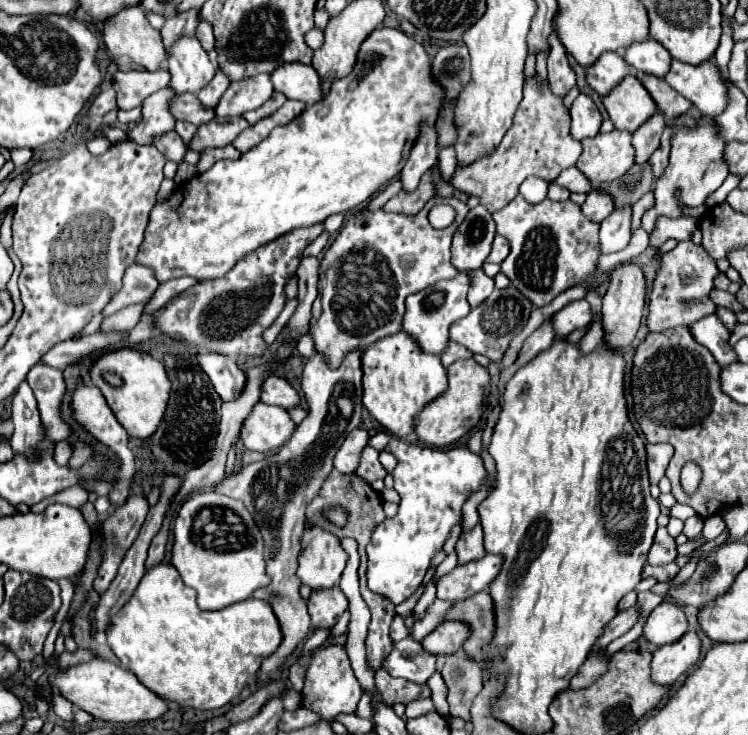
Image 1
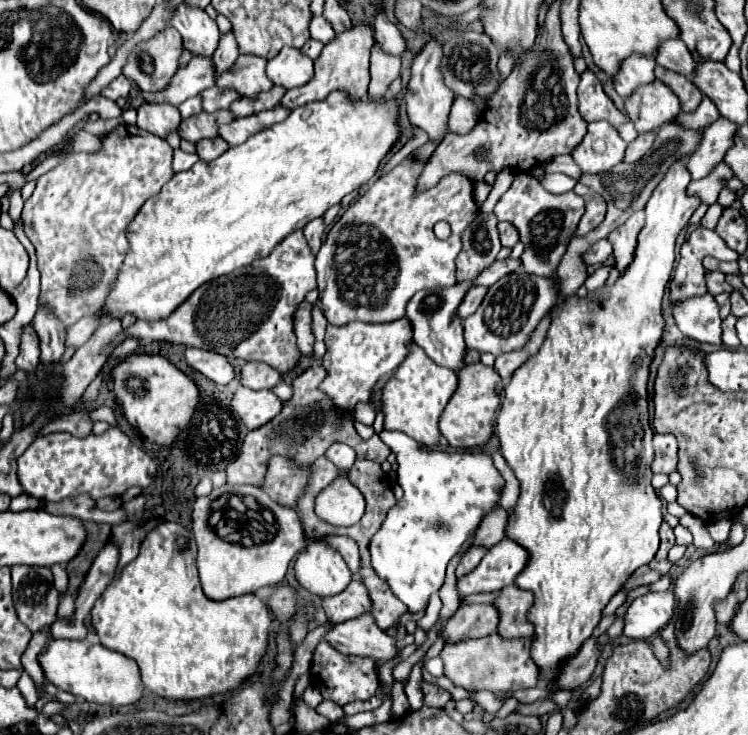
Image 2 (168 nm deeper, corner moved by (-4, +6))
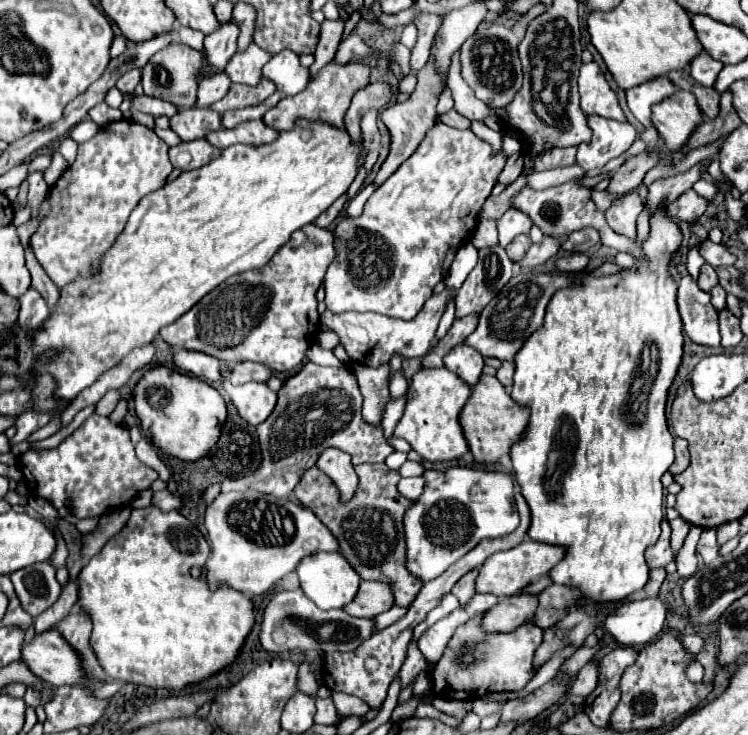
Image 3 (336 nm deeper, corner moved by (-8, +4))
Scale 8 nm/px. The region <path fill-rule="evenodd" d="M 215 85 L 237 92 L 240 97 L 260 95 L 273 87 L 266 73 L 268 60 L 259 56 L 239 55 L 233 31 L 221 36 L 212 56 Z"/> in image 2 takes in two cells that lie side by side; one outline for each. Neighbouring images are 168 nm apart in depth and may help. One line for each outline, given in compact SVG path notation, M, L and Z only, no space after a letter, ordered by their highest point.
M233 31L221 36L216 52L212 56L216 77L233 68L239 55L238 46L234 40Z
M240 55L231 70L216 77L218 88L237 92L240 97L260 95L273 87L266 73L268 60L259 56Z

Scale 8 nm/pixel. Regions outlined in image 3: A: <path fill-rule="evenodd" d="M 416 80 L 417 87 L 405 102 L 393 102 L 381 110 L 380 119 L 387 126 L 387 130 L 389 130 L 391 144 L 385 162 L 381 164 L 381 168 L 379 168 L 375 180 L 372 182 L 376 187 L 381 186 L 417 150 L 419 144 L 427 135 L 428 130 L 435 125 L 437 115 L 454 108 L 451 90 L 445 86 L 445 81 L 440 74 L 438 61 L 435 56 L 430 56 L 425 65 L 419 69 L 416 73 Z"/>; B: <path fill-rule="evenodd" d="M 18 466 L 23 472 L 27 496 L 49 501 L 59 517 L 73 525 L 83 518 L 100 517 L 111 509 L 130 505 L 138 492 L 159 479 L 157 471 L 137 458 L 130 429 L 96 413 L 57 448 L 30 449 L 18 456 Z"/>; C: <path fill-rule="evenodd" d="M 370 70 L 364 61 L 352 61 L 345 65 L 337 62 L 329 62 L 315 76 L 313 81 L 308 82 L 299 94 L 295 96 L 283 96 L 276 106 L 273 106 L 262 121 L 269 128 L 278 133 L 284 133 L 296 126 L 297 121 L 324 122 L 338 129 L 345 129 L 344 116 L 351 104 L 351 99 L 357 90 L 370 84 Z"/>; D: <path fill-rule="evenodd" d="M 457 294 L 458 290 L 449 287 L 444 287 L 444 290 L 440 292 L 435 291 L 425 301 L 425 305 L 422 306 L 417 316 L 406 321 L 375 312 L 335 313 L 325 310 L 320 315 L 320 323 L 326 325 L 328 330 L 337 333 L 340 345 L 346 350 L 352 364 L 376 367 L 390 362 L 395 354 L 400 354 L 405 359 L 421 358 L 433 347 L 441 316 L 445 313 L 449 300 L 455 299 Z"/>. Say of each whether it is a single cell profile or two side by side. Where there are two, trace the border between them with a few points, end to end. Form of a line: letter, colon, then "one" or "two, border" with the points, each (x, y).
A: two, border (445, 86), (441, 90), (435, 106), (436, 115)
B: one
C: one
D: one

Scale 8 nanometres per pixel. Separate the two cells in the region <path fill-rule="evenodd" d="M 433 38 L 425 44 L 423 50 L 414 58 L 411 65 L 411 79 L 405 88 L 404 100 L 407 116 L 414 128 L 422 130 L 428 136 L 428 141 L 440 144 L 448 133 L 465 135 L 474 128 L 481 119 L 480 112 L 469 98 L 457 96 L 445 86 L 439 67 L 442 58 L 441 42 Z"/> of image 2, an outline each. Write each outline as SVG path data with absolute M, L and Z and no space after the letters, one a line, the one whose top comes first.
M433 38L429 43L425 44L423 50L414 58L411 65L411 79L405 88L404 100L407 107L407 116L414 128L422 130L428 136L428 141L433 144L440 144L448 134L449 114L455 95L445 86L439 67L442 58L441 42L436 42L437 38Z
M455 95L455 101L449 114L448 133L465 135L480 119L480 112L469 98Z

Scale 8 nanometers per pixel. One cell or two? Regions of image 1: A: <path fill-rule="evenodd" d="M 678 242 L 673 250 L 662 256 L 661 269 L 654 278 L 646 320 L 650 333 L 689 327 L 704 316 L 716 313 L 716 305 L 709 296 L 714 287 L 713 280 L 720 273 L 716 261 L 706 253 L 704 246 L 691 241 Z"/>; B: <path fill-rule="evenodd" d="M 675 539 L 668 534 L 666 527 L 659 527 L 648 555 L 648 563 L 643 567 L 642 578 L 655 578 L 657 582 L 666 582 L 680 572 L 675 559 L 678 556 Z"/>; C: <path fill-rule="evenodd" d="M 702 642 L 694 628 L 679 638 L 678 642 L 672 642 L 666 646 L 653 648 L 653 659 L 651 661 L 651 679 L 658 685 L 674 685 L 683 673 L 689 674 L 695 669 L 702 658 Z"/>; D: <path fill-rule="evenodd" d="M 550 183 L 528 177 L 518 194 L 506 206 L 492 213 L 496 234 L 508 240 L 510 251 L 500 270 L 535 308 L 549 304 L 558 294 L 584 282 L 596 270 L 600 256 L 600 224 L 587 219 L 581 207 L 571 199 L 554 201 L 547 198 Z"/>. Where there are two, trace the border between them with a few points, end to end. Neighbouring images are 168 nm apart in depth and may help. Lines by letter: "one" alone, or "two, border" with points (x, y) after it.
A: one
B: two, border (674, 561), (660, 565), (647, 563)
C: one
D: two, border (518, 193), (531, 203), (536, 203), (546, 198)

